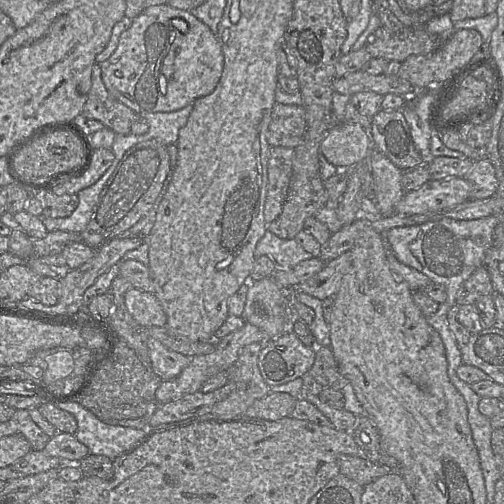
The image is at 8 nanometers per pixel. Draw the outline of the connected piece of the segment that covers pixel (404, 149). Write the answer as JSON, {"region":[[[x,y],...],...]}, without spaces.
{"region":[[[380,110],[371,122],[370,135],[374,147],[400,170],[411,169],[425,162],[414,145],[402,110]]]}

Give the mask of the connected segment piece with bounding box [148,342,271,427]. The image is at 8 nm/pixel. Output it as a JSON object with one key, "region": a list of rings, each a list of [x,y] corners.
{"region":[[[258,342],[245,346],[236,362],[227,369],[228,382],[226,385],[207,393],[197,391],[192,394],[187,394],[174,401],[159,406],[150,418],[148,425],[157,427],[197,416],[203,416],[205,414],[212,414],[222,420],[245,417],[244,414],[246,410],[256,400],[265,397],[271,392],[270,387],[262,377],[258,365],[258,358],[261,350],[262,345]]]}

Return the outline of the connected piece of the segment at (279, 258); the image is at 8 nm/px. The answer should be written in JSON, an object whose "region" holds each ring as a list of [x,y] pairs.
{"region":[[[267,229],[254,251],[255,259],[263,255],[271,257],[276,266],[283,270],[290,270],[301,261],[313,257],[295,239],[281,239]]]}

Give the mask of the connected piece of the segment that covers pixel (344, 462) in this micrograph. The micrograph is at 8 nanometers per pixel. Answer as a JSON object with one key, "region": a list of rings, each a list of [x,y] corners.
{"region":[[[348,454],[339,455],[338,466],[341,474],[363,487],[391,471],[386,466],[373,463],[366,457],[356,457]]]}

